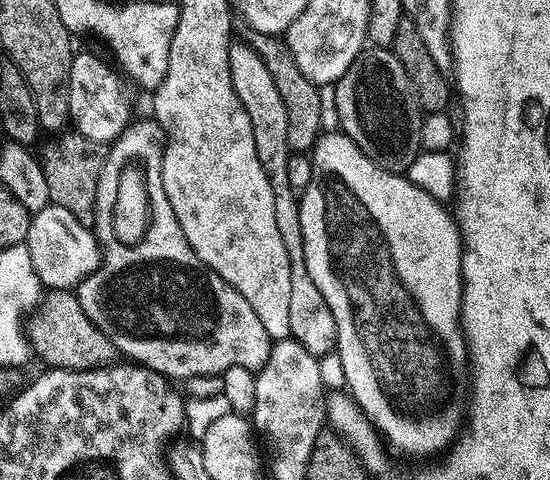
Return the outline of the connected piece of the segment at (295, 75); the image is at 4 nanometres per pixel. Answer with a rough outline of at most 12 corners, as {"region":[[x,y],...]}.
{"region":[[279,35],[238,36],[266,62],[286,102],[288,145],[308,154],[322,135],[321,89]]}

